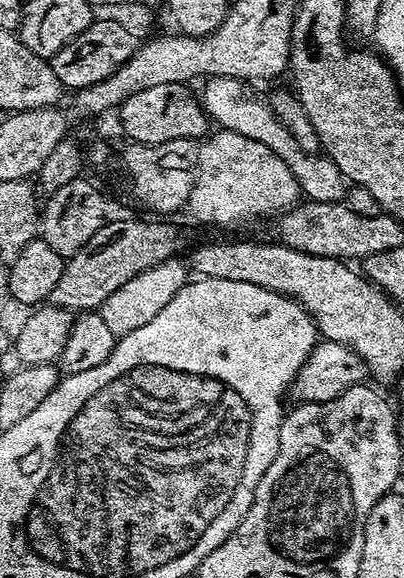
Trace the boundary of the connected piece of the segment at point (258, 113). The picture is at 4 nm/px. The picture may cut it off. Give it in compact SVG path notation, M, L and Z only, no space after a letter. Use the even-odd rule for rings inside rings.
M209 77L202 93L202 105L204 113L221 130L233 130L250 140L258 140L270 148L282 159L294 172L294 176L300 182L303 197L309 202L339 202L345 201L349 183L335 161L324 156L307 154L302 147L290 136L290 132L283 126L273 113L271 107L264 101L259 102L256 98L251 98L247 94L245 83L239 78L214 78ZM217 122L217 123L216 123Z

